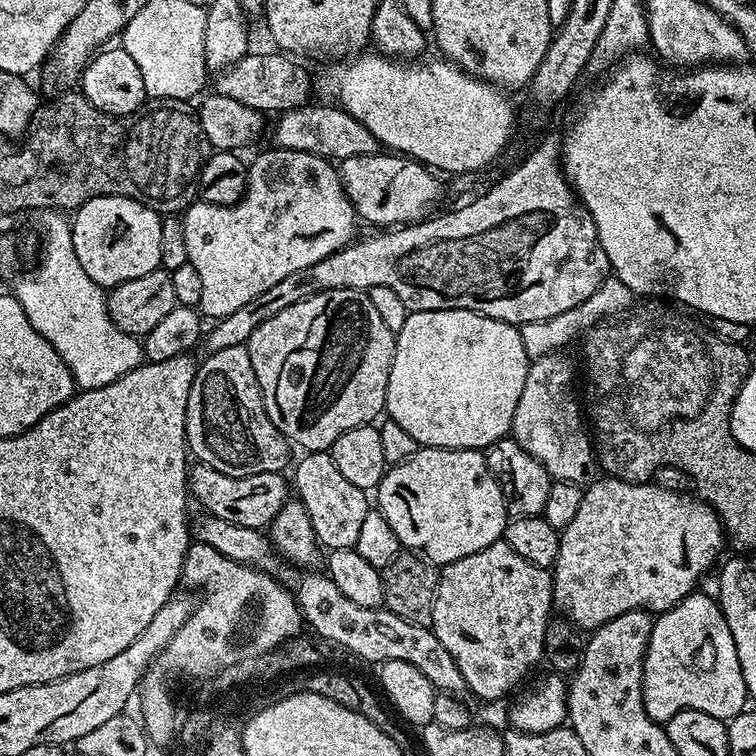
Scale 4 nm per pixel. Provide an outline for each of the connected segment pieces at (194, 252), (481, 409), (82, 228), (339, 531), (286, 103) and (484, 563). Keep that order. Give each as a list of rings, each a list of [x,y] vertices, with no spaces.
[[[275,146],[269,148],[268,160],[260,160],[257,164],[254,164],[254,162],[248,164],[248,189],[244,191],[244,197],[238,203],[232,204],[227,208],[217,204],[193,202],[182,213],[184,229],[186,230],[188,263],[192,264],[194,270],[198,270],[198,274],[202,277],[202,298],[198,308],[205,317],[219,318],[234,314],[234,310],[239,310],[244,303],[258,298],[258,294],[263,294],[265,290],[270,290],[270,286],[275,286],[276,283],[282,282],[282,278],[294,274],[294,270],[302,270],[306,266],[314,266],[314,262],[322,262],[322,258],[326,258],[330,254],[342,250],[347,244],[353,243],[354,237],[357,235],[357,233],[355,234],[356,224],[358,225],[356,207],[352,205],[352,199],[348,197],[344,184],[340,180],[337,165],[331,159],[315,156],[309,152],[299,152],[298,150],[286,150]]]
[[[465,308],[412,310],[395,338],[386,412],[413,435],[417,445],[487,450],[511,433],[514,410],[518,410],[518,398],[522,398],[522,386],[526,386],[530,363],[517,325]]]
[[[125,196],[90,198],[81,208],[75,209],[70,220],[74,254],[78,254],[78,262],[82,262],[82,270],[86,270],[92,281],[105,290],[117,288],[122,282],[130,282],[130,278],[142,278],[142,274],[157,271],[161,267],[162,258],[161,219],[161,213],[157,209],[149,208],[141,200],[131,200]]]
[[[331,451],[304,452],[301,460],[296,464],[296,484],[294,480],[294,492],[300,501],[306,506],[306,514],[310,514],[310,526],[314,526],[314,534],[317,541],[325,549],[355,548],[358,542],[358,534],[362,527],[362,521],[370,510],[370,500],[366,497],[365,489],[354,486],[354,482],[348,481],[334,466],[334,458]]]
[[[249,51],[247,56],[234,62],[234,66],[225,68],[215,77],[215,91],[226,98],[234,98],[234,102],[242,102],[265,114],[279,114],[304,107],[309,103],[311,96],[308,95],[312,92],[312,80],[308,77],[307,70],[302,65],[295,64],[291,55],[271,51]]]
[[[501,538],[486,546],[486,550],[478,550],[478,554],[466,554],[458,562],[443,565],[439,573],[432,607],[432,632],[450,650],[450,658],[458,662],[467,691],[480,700],[500,700],[536,663],[544,660],[546,626],[554,612],[552,572],[526,562],[522,554],[514,554]]]

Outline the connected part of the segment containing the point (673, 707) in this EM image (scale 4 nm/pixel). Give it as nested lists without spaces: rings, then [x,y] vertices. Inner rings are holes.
[[[697,590],[653,619],[644,655],[644,705],[646,714],[650,714],[652,720],[666,722],[682,710],[702,710],[702,714],[727,722],[745,711],[748,703],[748,687],[746,678],[742,678],[734,634],[730,634],[730,626],[726,626],[726,618],[713,597]]]

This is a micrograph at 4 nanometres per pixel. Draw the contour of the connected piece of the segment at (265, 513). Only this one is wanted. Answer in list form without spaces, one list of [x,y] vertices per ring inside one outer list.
[[[196,462],[188,469],[188,490],[191,499],[195,503],[197,500],[207,515],[234,522],[238,526],[264,530],[271,525],[272,519],[290,499],[290,484],[284,478],[279,472],[231,476],[214,470],[209,464]]]

